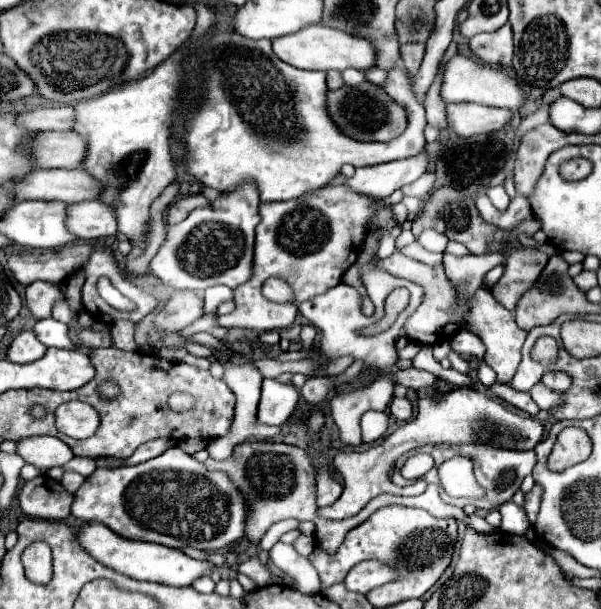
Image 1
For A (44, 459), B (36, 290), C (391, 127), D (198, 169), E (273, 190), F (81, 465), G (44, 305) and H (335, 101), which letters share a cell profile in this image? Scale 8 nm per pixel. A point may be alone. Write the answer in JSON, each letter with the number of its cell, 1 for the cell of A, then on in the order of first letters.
{"A":1,"B":2,"C":3,"D":4,"E":4,"F":5,"G":2,"H":3}

